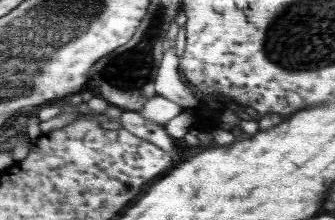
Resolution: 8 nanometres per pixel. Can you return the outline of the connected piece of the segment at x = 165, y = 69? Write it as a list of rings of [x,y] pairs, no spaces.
[[[172,43],[171,48],[168,48],[162,56],[159,70],[154,80],[154,88],[157,95],[170,99],[178,105],[184,107],[198,107],[198,98],[194,97],[189,87],[180,80],[179,61],[176,49]]]

